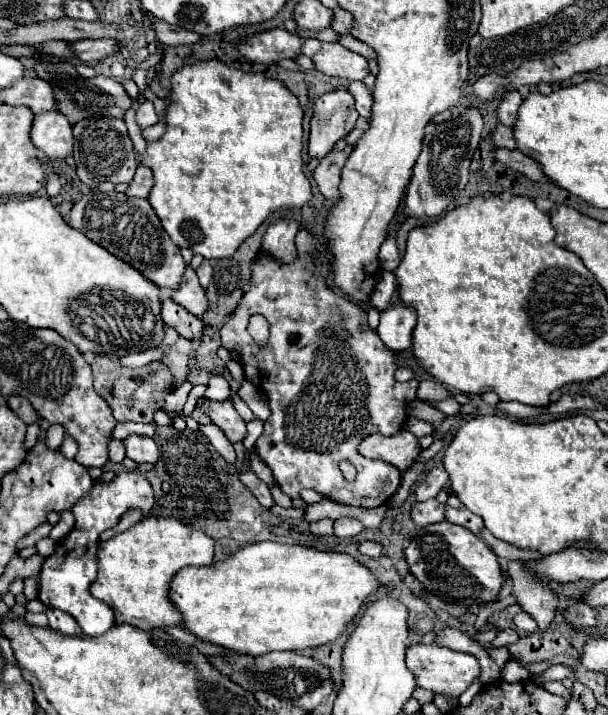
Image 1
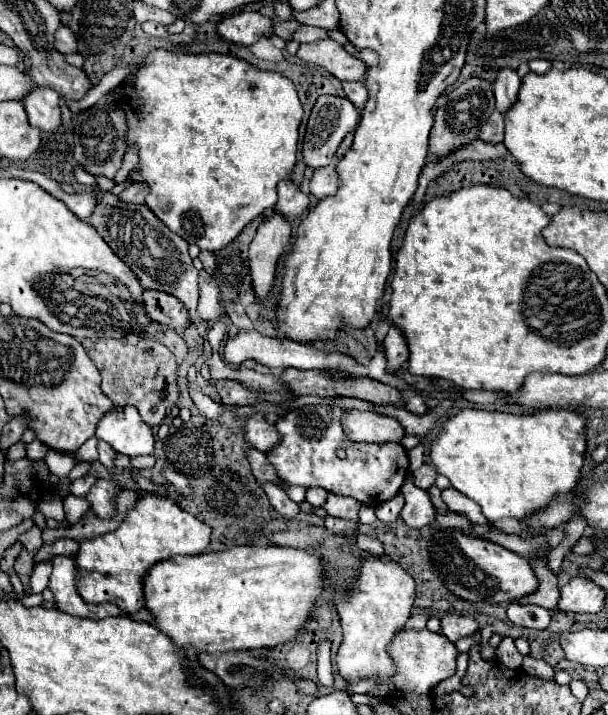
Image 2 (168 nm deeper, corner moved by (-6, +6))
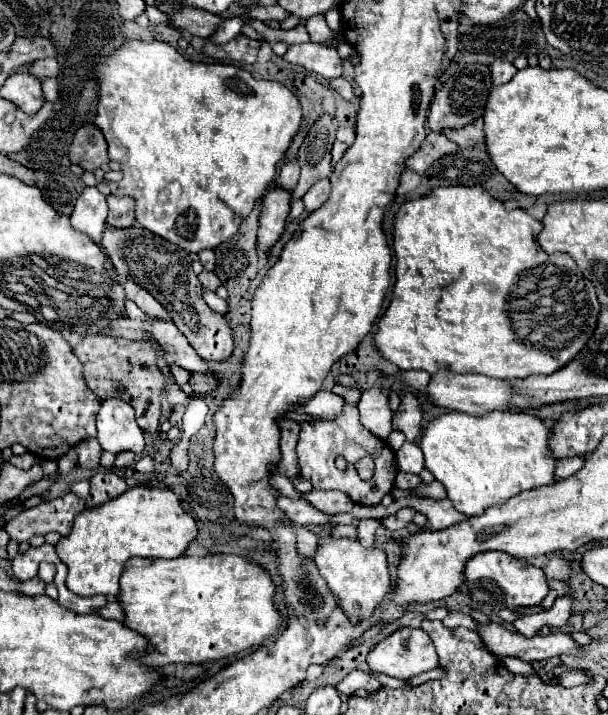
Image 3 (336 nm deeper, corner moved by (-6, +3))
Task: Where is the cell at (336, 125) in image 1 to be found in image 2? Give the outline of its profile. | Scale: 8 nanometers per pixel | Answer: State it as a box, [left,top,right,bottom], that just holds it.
[302,95,360,169]

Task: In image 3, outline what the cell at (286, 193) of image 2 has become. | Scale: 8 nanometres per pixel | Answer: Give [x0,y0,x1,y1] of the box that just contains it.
[278,160,300,192]

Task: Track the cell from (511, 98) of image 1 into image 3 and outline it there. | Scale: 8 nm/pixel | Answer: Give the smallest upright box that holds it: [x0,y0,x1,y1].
[492,60,516,86]

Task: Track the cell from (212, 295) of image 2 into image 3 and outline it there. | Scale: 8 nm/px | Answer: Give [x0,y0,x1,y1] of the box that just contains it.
[198,270,220,290]

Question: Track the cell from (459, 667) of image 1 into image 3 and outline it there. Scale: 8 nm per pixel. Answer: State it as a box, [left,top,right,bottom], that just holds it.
[366,628,438,678]

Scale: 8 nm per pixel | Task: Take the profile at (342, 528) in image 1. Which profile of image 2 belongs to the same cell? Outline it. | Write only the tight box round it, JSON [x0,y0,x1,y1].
[322,493,360,521]

